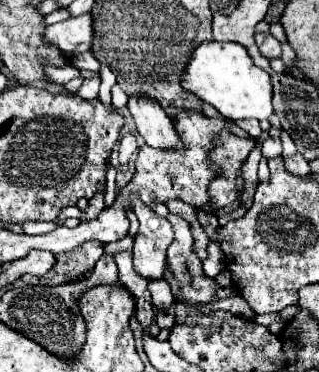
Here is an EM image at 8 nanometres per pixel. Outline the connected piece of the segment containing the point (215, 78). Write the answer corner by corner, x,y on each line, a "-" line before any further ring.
205,41
201,43
183,75
181,75
181,87
193,95
197,95
201,101
215,107
223,117
237,121
237,119
269,119
273,115
271,107
271,77
267,71
253,65
251,55
247,49
239,43
219,43
219,41

